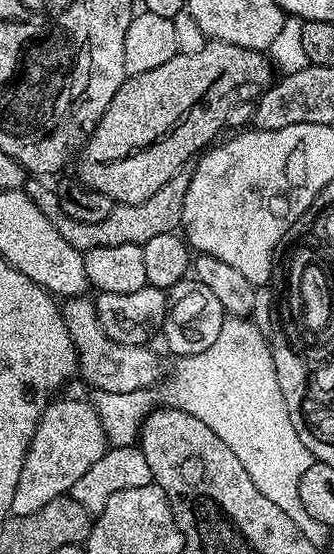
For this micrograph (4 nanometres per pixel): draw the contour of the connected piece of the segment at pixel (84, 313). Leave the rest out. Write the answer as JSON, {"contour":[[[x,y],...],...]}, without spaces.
{"contour":[[[88,295],[68,297],[61,308],[61,317],[65,319],[77,351],[77,372],[90,384],[90,389],[111,394],[129,394],[140,388],[152,389],[153,384],[162,383],[161,360],[152,352],[152,347],[120,344],[107,338],[97,321],[96,303]]]}

